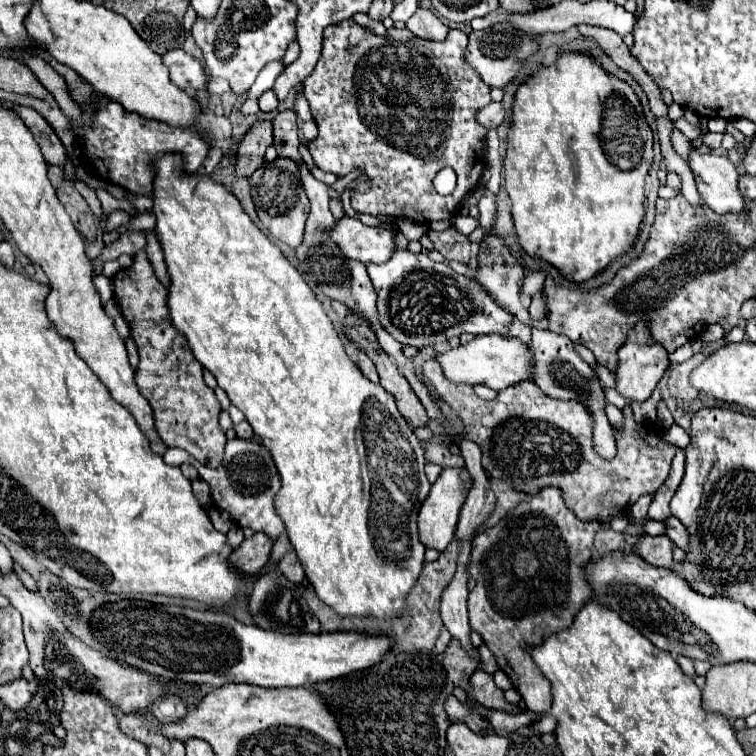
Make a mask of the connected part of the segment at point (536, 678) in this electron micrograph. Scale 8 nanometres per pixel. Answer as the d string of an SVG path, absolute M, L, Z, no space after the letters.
M547 487L539 495L531 495L495 527L485 529L473 541L469 575L477 581L477 585L469 593L469 623L471 629L483 637L483 643L493 651L499 667L513 681L513 687L521 693L529 711L545 713L553 701L551 683L531 661L529 649L541 645L549 635L567 629L581 607L591 601L593 593L585 579L583 565L593 557L593 537L597 529L597 521L579 521L567 509L559 489Z

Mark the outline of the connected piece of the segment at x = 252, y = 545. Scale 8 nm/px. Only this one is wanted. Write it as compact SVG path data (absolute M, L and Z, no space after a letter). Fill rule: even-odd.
M255 533L251 539L245 539L229 557L229 565L237 567L243 575L259 573L269 561L271 539L265 533Z

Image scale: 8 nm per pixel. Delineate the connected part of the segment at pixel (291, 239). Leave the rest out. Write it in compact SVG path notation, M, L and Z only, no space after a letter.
M277 157L271 163L265 163L257 173L249 179L251 183L251 197L257 207L257 215L261 223L269 229L273 237L287 243L289 247L299 247L303 241L305 221L309 215L309 199L305 195L305 189L301 187L299 167L293 163L293 159L281 159Z

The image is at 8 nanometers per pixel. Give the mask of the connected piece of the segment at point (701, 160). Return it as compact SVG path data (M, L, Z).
M691 143L687 165L693 171L697 191L701 199L717 213L741 213L745 211L745 197L737 189L737 169L735 165L715 153L701 153L699 147Z

